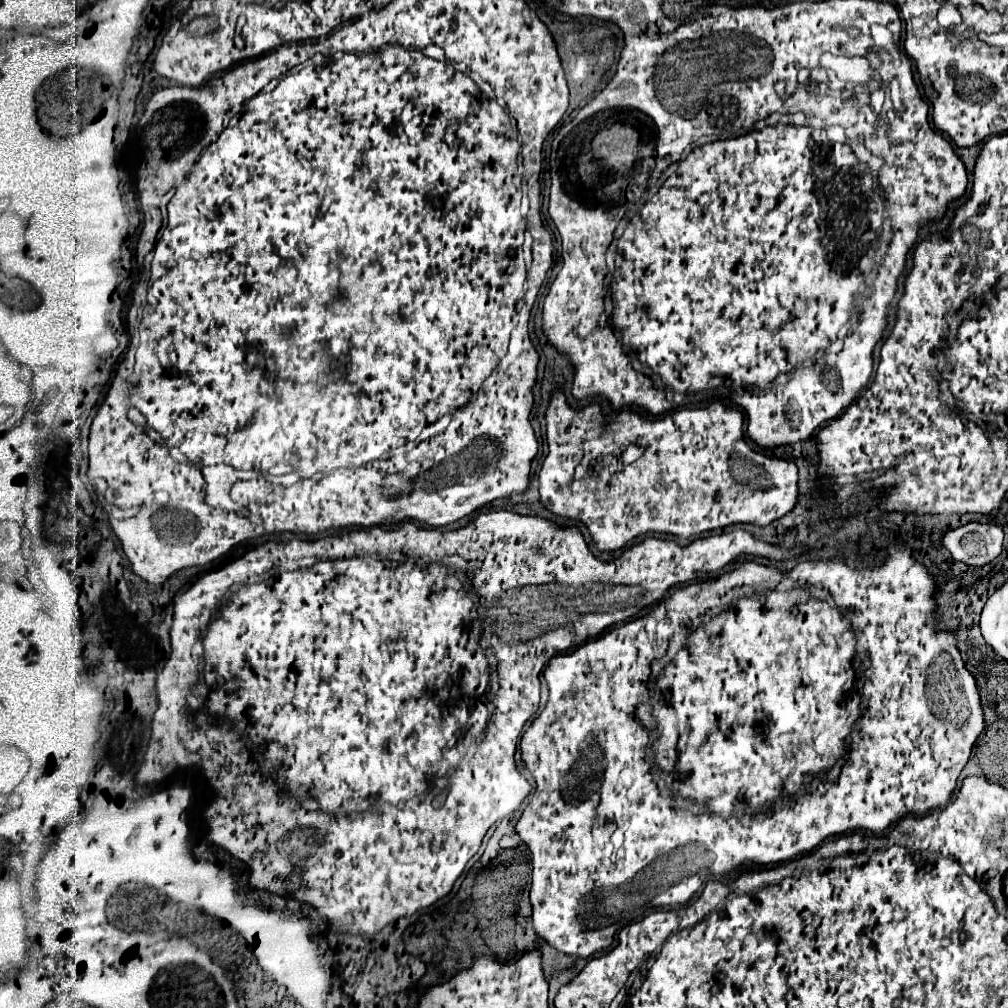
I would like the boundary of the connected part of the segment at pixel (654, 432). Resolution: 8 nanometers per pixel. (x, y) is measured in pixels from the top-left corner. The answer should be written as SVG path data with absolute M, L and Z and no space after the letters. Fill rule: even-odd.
M560 388L554 390L554 394L550 396L550 404L546 408L546 436L548 436L548 456L544 458L544 464L542 464L542 470L539 472L539 494L540 502L546 504L548 498L552 498L552 512L556 512L558 516L570 516L570 520L578 520L578 522L584 522L586 528L590 528L590 536L596 544L596 548L600 552L614 552L614 550L620 550L624 548L628 542L632 542L634 538L642 536L642 534L672 534L672 536L678 536L682 540L690 538L690 536L698 536L702 532L708 532L710 528L726 528L730 524L758 524L758 526L768 526L770 522L782 518L784 514L788 514L794 506L796 506L796 496L798 496L798 470L796 470L796 464L794 462L784 462L776 456L766 456L762 452L756 452L754 446L746 440L744 436L744 414L740 410L732 410L730 406L726 406L724 402L712 402L708 404L706 408L700 408L700 410L680 410L680 412L672 412L664 418L658 418L658 420L642 420L642 416L636 416L634 412L622 412L624 416L622 418L612 418L612 416L602 416L602 412L592 412L592 404L586 406L586 408L572 408L568 402L566 402L566 396ZM632 430L636 434L636 440L646 446L646 454L642 460L638 460L636 464L632 466L622 466L620 464L620 452L628 446L628 442L632 442ZM582 462L584 466L590 466L594 468L594 476L592 478L582 478L582 480L572 480L574 476L574 468L576 464Z

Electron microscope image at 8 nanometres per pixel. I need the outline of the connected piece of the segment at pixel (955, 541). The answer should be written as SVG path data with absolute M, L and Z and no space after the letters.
M970 522L948 530L942 538L942 546L952 554L954 560L970 566L984 566L1002 552L1002 538L1004 532L1000 526Z

